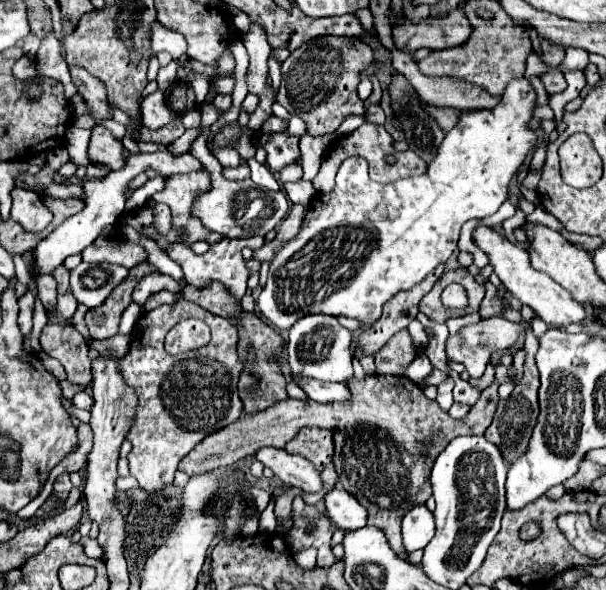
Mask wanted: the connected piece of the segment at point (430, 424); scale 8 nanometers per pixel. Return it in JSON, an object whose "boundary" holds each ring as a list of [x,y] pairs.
{"boundary":[[[376,374],[364,380],[350,378],[348,386],[352,392],[348,404],[318,404],[314,400],[302,402],[286,398],[278,402],[278,406],[270,406],[262,412],[242,414],[240,420],[206,436],[186,454],[180,462],[180,470],[190,476],[204,474],[208,470],[232,466],[246,456],[254,456],[256,450],[264,446],[284,448],[302,426],[328,428],[334,434],[334,466],[342,486],[368,510],[368,524],[384,530],[392,550],[402,554],[400,522],[406,510],[430,498],[430,466],[434,458],[452,438],[464,434],[482,436],[486,432],[496,412],[498,384],[492,382],[462,420],[454,420],[448,412],[442,412],[436,400],[426,398],[422,388],[404,376]]]}

